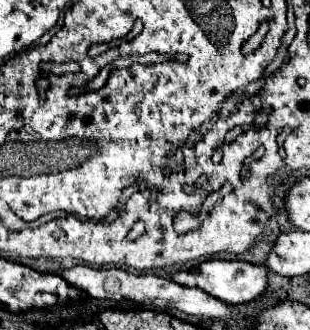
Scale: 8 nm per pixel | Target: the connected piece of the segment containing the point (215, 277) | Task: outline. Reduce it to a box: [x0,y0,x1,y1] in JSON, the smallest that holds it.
[173,259,267,305]

